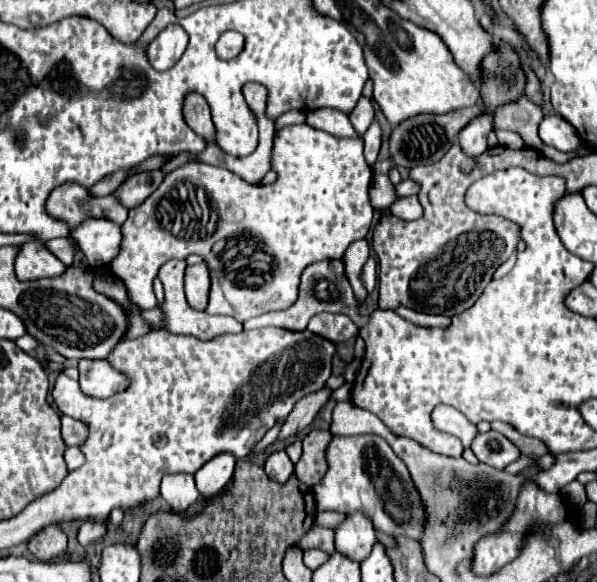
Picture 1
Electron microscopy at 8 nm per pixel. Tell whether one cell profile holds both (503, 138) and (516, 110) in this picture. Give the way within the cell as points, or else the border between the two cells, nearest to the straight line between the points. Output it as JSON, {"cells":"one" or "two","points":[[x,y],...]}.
{"cells":"two","points":[[494,130],[511,130],[513,132],[519,133],[525,142],[525,146]]}

